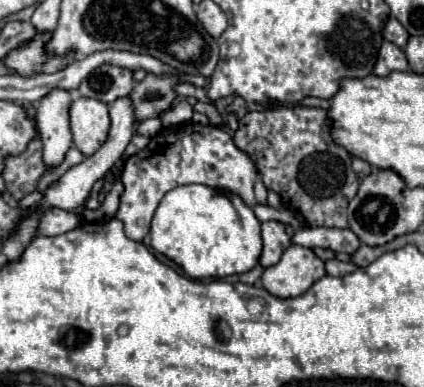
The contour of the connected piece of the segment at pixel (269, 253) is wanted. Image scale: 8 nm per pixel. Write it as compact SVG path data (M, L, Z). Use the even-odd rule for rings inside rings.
M267 221L261 223L261 239L263 239L263 251L259 257L259 265L271 267L275 265L283 251L291 245L291 237L285 233L285 225L279 221Z

